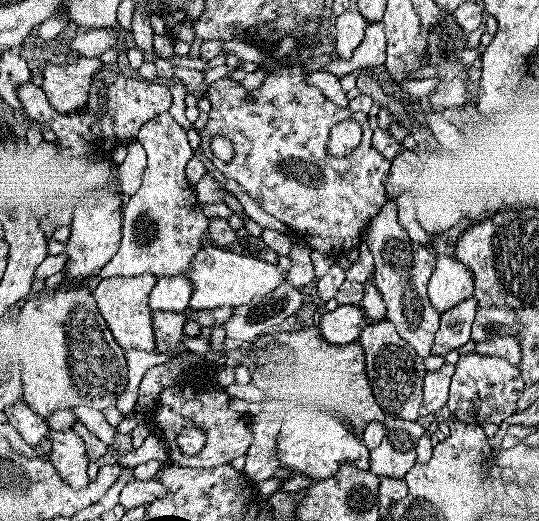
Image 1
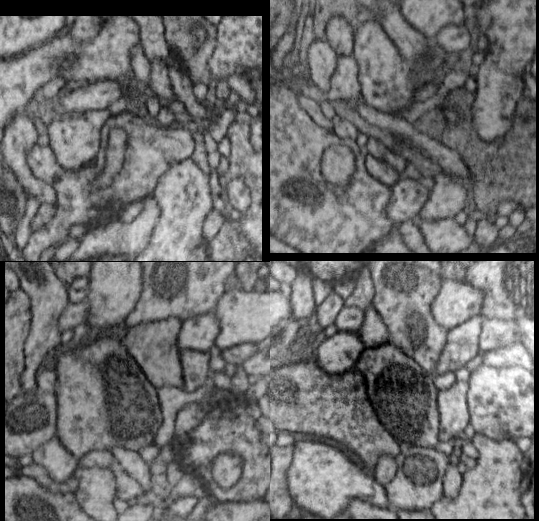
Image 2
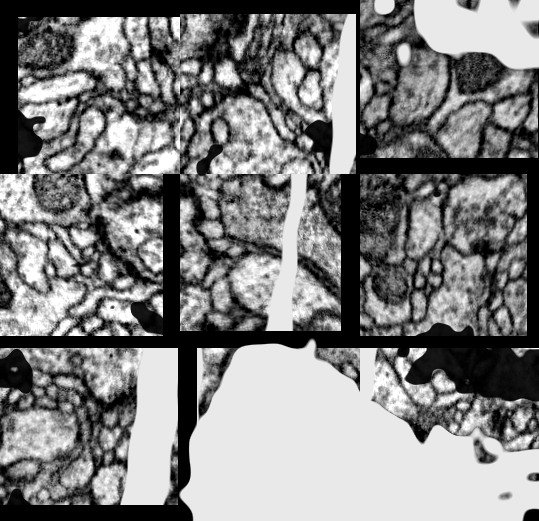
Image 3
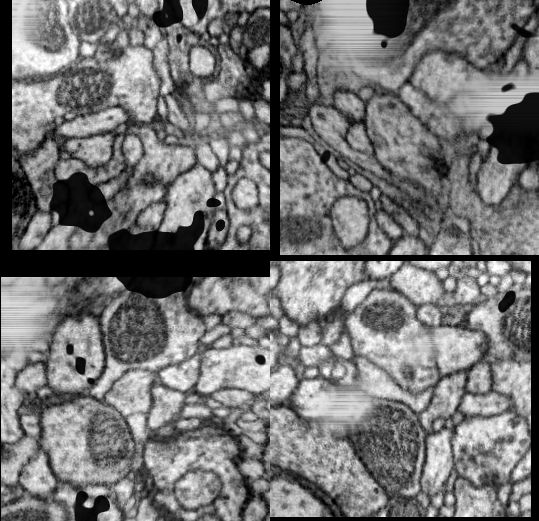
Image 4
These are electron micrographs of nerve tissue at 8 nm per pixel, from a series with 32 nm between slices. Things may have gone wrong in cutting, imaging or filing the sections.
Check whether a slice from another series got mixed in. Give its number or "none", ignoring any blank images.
none

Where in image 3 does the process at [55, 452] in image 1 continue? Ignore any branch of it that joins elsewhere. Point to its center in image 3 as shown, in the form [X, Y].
[31, 251]

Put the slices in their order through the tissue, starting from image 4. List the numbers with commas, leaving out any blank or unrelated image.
4, 3, 2, 1

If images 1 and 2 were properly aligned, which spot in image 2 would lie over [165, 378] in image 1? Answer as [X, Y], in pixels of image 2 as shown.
[198, 415]

